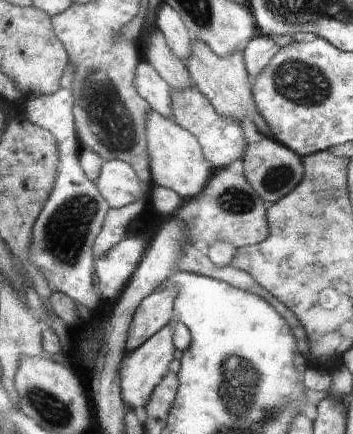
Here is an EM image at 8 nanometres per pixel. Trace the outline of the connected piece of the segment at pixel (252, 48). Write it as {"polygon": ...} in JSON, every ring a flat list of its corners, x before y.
{"polygon":[[256,33,255,37,246,43,243,49,244,62,252,84,256,82,262,70,268,66,273,56,279,51,280,47,275,45,274,41,275,37]]}

